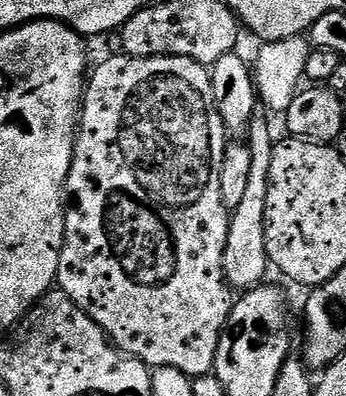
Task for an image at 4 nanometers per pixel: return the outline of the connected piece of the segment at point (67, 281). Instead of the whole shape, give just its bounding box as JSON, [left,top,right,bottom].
[56,54,234,378]

